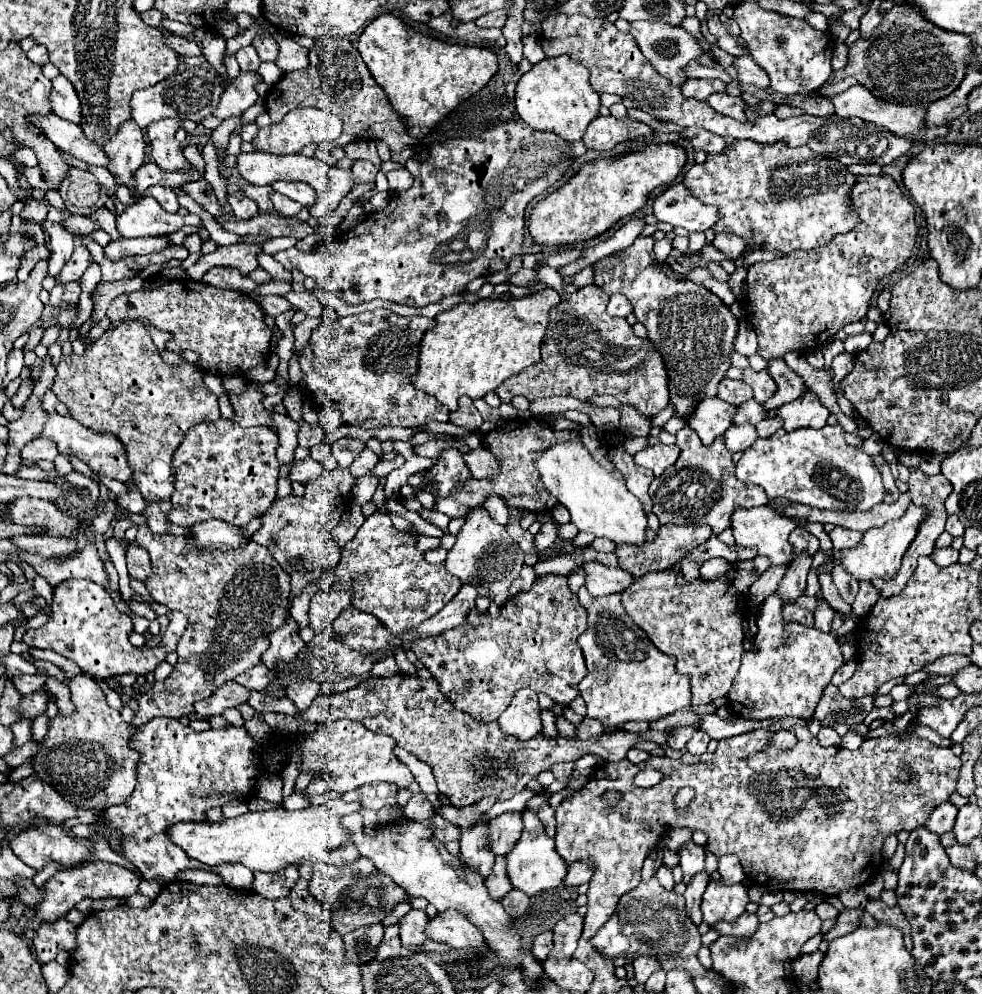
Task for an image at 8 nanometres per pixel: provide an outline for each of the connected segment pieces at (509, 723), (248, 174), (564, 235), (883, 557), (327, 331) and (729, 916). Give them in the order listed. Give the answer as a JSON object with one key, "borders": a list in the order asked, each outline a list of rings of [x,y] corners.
{"borders":[[[[519,689],[511,705],[499,715],[497,723],[507,735],[523,741],[533,739],[541,731],[537,693],[533,689]]],[[[239,153],[237,165],[235,169],[241,173],[243,179],[247,179],[253,185],[271,185],[273,181],[305,181],[309,183],[315,193],[317,193],[317,205],[311,207],[311,215],[321,219],[323,215],[327,215],[329,211],[335,211],[337,205],[341,203],[341,199],[351,191],[353,187],[353,179],[351,179],[351,171],[343,171],[339,167],[331,167],[325,165],[323,161],[315,159],[315,157],[303,157],[303,155],[273,155],[273,153]]],[[[649,143],[621,157],[589,161],[563,187],[549,193],[533,207],[529,217],[533,241],[545,247],[563,247],[603,235],[625,215],[639,211],[655,187],[673,181],[685,161],[685,149],[673,143]]],[[[909,505],[907,513],[903,517],[899,517],[897,521],[885,523],[879,529],[871,529],[863,533],[863,539],[857,547],[847,549],[841,553],[843,557],[843,567],[847,569],[847,573],[851,573],[853,577],[857,577],[859,581],[871,581],[873,577],[881,577],[885,581],[891,581],[895,577],[895,573],[899,571],[901,565],[901,557],[905,555],[905,551],[909,549],[911,541],[917,535],[917,529],[921,525],[921,521],[927,517],[927,507],[919,507],[919,505]]],[[[375,309],[353,317],[339,317],[333,325],[321,325],[313,329],[311,339],[301,351],[299,359],[303,381],[313,393],[311,399],[321,407],[333,403],[341,411],[345,425],[363,429],[377,429],[383,425],[423,427],[429,421],[449,421],[449,409],[423,391],[415,391],[411,383],[411,375],[415,375],[419,367],[419,343],[425,331],[429,331],[431,327],[435,327],[435,319],[419,315],[401,317],[389,309]]],[[[709,881],[703,893],[703,921],[713,927],[719,921],[735,921],[749,903],[747,889],[739,885],[723,885],[721,881]]]]}

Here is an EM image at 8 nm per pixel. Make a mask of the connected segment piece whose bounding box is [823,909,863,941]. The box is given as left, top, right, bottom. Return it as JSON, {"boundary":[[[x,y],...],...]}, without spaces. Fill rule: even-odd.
{"boundary":[[[843,909],[837,917],[835,925],[823,935],[823,941],[833,941],[839,935],[847,935],[859,927],[859,919],[863,915],[863,909]]]}

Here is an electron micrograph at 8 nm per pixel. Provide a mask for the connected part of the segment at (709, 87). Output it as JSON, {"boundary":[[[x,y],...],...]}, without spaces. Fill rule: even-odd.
{"boundary":[[[687,79],[683,85],[683,95],[685,97],[695,97],[695,99],[701,99],[705,101],[711,93],[717,93],[717,91],[727,91],[727,83],[723,81],[701,81],[701,79]]]}

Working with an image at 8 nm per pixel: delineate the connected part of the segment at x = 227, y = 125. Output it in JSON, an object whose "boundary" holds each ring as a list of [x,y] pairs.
{"boundary":[[[229,117],[229,119],[221,121],[221,125],[211,133],[209,139],[215,143],[215,151],[217,151],[219,157],[225,157],[225,149],[227,149],[225,143],[227,143],[231,131],[233,131],[237,125],[239,125],[239,117]]]}

